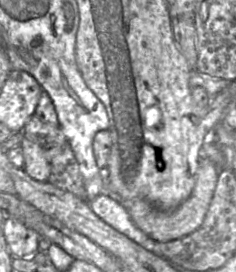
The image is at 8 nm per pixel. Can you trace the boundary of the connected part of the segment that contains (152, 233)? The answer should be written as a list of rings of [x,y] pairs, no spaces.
[[[201,157],[196,172],[196,182],[190,197],[172,211],[162,211],[141,198],[115,197],[130,214],[132,220],[145,234],[156,242],[168,242],[181,239],[202,225],[209,209],[217,185],[220,169],[209,158]]]

